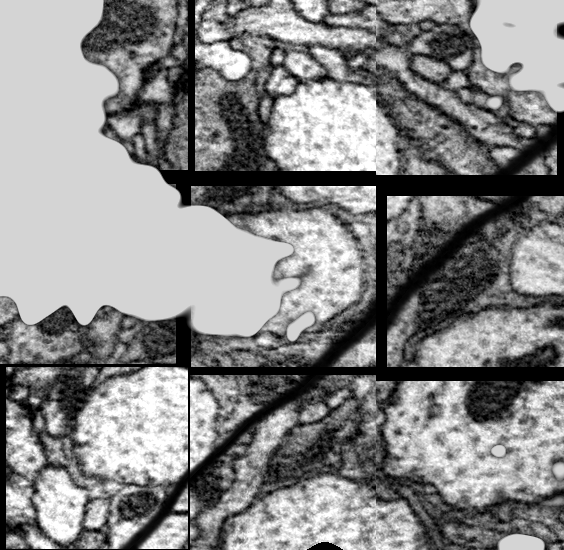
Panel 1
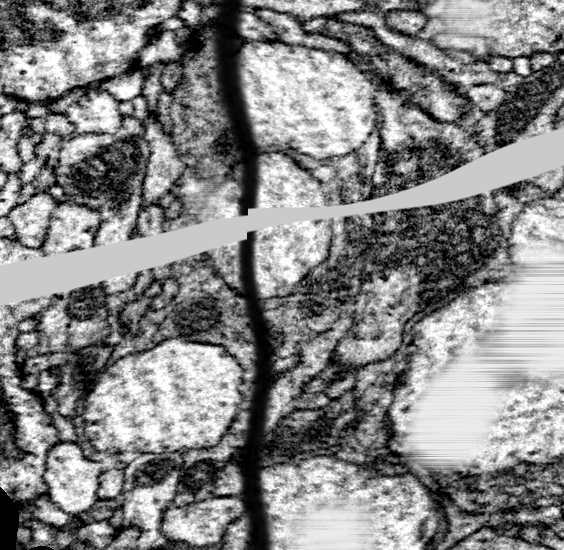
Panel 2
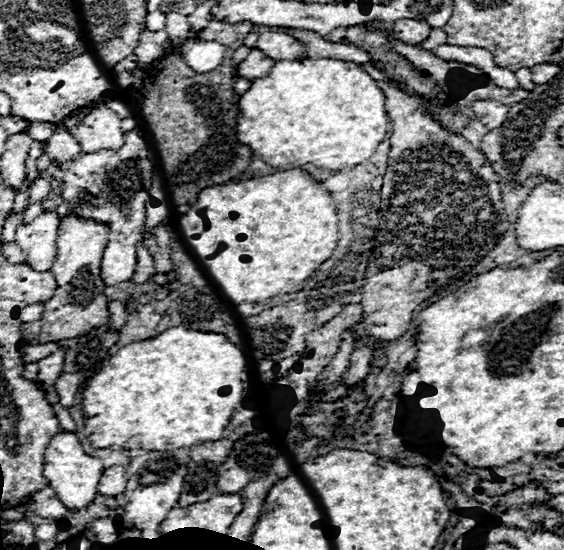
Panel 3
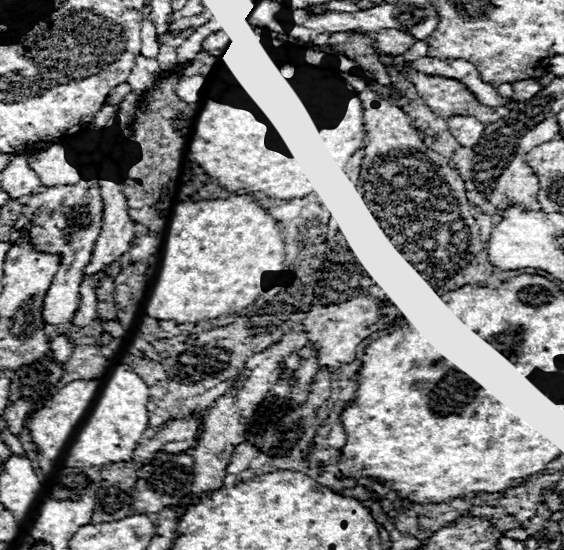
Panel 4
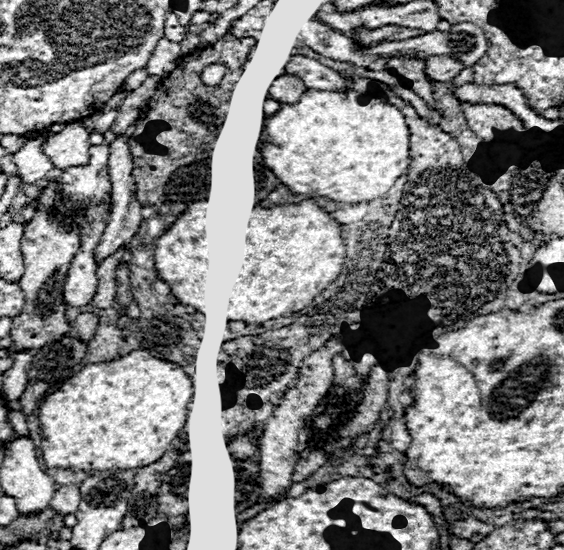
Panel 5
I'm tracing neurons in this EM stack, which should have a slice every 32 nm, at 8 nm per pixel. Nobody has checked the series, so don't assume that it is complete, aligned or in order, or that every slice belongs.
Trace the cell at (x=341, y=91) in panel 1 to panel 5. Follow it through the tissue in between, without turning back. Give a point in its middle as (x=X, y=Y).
(x=352, y=148)

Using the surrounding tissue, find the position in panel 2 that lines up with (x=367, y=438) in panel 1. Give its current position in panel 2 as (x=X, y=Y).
(x=369, y=425)

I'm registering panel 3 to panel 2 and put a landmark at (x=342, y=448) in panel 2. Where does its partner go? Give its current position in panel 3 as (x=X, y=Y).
(x=359, y=439)

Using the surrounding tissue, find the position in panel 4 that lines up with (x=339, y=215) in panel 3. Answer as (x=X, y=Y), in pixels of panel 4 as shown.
(x=290, y=244)

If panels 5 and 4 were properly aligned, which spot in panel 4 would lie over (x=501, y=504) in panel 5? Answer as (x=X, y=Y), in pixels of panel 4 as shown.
(x=446, y=500)

